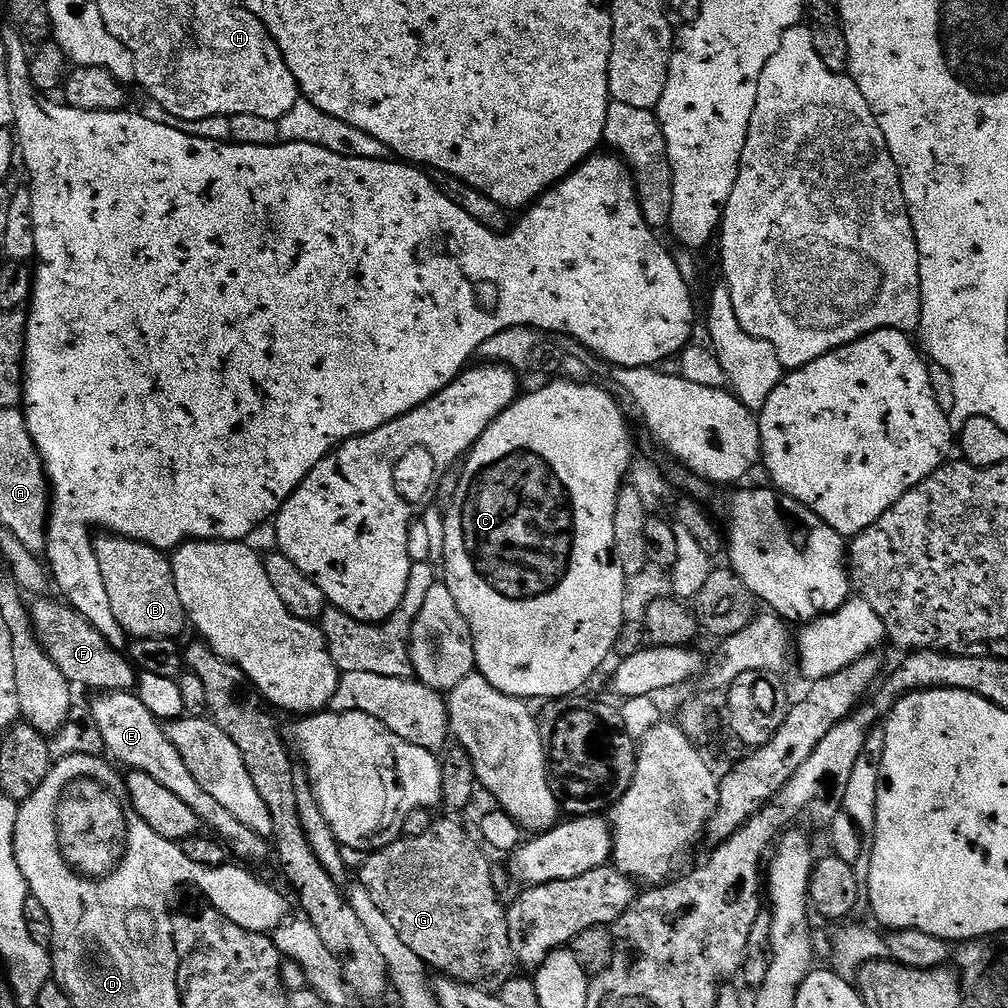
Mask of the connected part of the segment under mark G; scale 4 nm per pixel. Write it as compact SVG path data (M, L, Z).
M436 820L425 832L420 832L417 836L407 836L395 840L393 844L388 844L385 848L375 849L358 868L358 874L360 874L358 883L368 889L370 898L374 898L378 910L382 910L382 914L386 914L386 919L390 922L390 926L394 926L398 938L402 938L402 942L406 942L406 946L410 946L410 950L414 950L414 954L418 954L418 958L422 958L422 962L427 964L429 969L436 971L437 968L440 974L445 977L477 986L483 985L485 983L483 980L492 980L495 976L500 975L500 977L503 977L509 971L509 969L507 970L508 963L513 963L514 960L512 947L510 946L508 914L505 901L500 900L494 890L493 861L484 857L485 849L478 843L477 837L473 833L472 837L456 820Z

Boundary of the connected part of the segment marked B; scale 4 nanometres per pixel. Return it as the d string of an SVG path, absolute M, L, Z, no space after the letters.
M123 534L97 535L94 547L96 565L102 570L102 586L106 586L106 598L116 619L116 628L139 640L179 637L179 632L186 628L186 617L182 598L178 598L171 559L151 543Z

